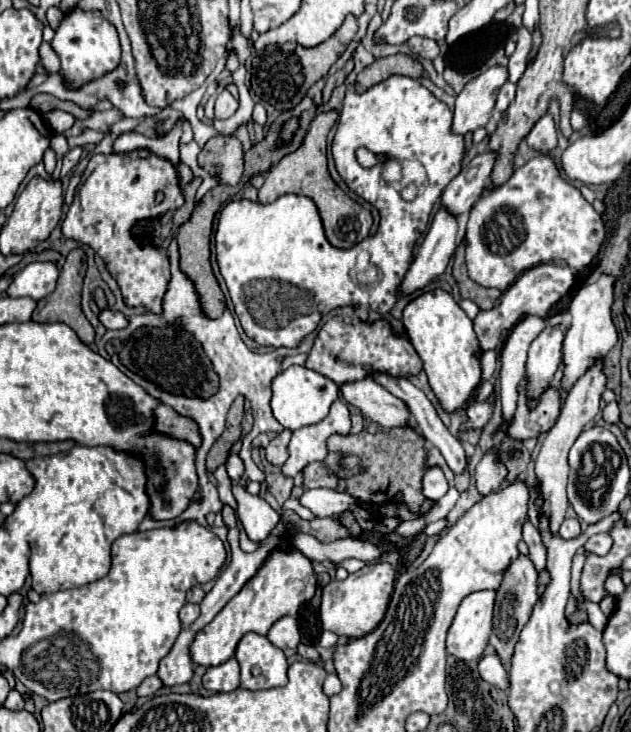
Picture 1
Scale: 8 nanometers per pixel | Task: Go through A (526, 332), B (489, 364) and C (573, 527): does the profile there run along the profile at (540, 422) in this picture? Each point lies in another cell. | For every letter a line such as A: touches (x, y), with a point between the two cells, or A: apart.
A: touches (516, 405)
B: apart
C: apart

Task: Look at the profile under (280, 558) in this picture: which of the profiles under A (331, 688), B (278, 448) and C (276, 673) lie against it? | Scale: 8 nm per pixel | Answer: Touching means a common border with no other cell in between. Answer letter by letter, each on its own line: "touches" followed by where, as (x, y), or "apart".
A: apart
B: apart
C: touches (244, 635)

